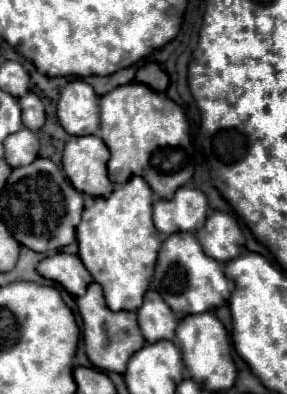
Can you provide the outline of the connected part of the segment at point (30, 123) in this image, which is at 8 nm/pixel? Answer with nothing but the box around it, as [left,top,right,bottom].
[18,93,44,131]

